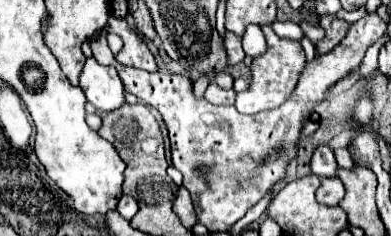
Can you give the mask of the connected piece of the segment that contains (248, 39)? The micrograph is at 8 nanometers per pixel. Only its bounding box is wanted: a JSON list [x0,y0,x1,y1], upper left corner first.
[241,26,265,58]

